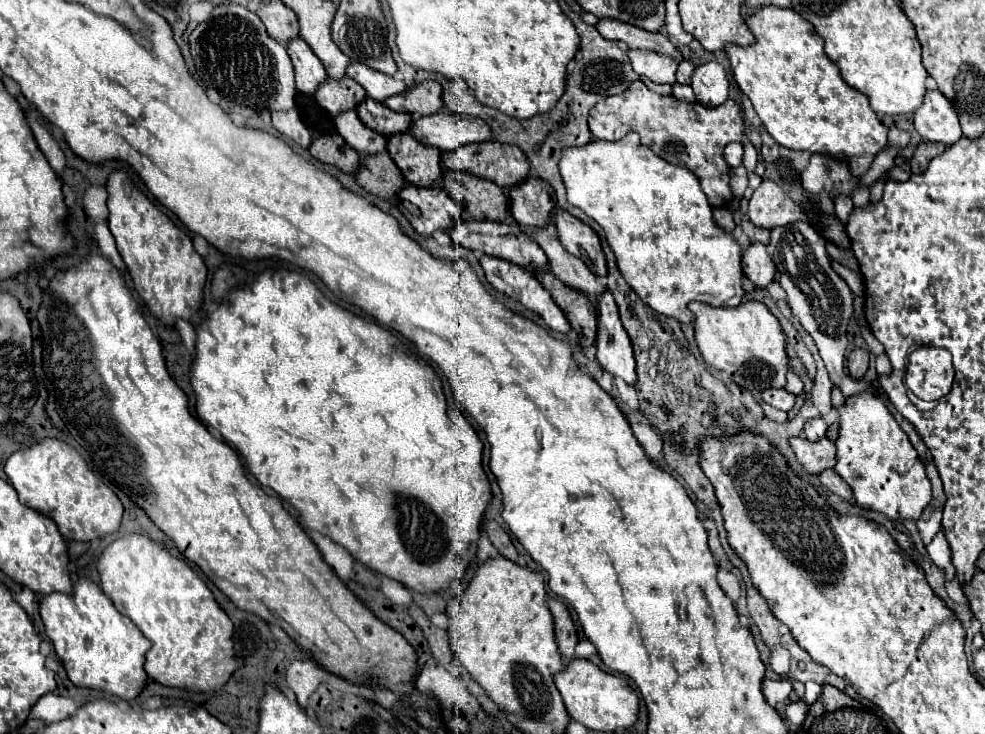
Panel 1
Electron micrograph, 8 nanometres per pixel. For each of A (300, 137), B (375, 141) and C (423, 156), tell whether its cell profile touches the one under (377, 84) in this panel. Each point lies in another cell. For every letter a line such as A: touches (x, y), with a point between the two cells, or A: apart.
A: apart
B: apart
C: apart

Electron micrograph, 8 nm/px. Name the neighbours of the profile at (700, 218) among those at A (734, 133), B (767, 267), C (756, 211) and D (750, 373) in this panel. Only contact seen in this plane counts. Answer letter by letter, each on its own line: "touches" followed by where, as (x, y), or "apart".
A: touches (663, 159)
B: touches (741, 265)
C: apart
D: touches (708, 304)

